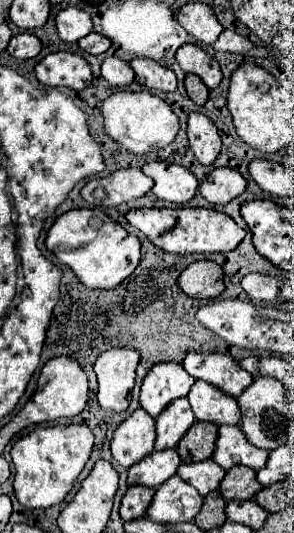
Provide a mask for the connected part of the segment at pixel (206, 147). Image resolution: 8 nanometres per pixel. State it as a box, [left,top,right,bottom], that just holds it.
[187,113,221,165]

